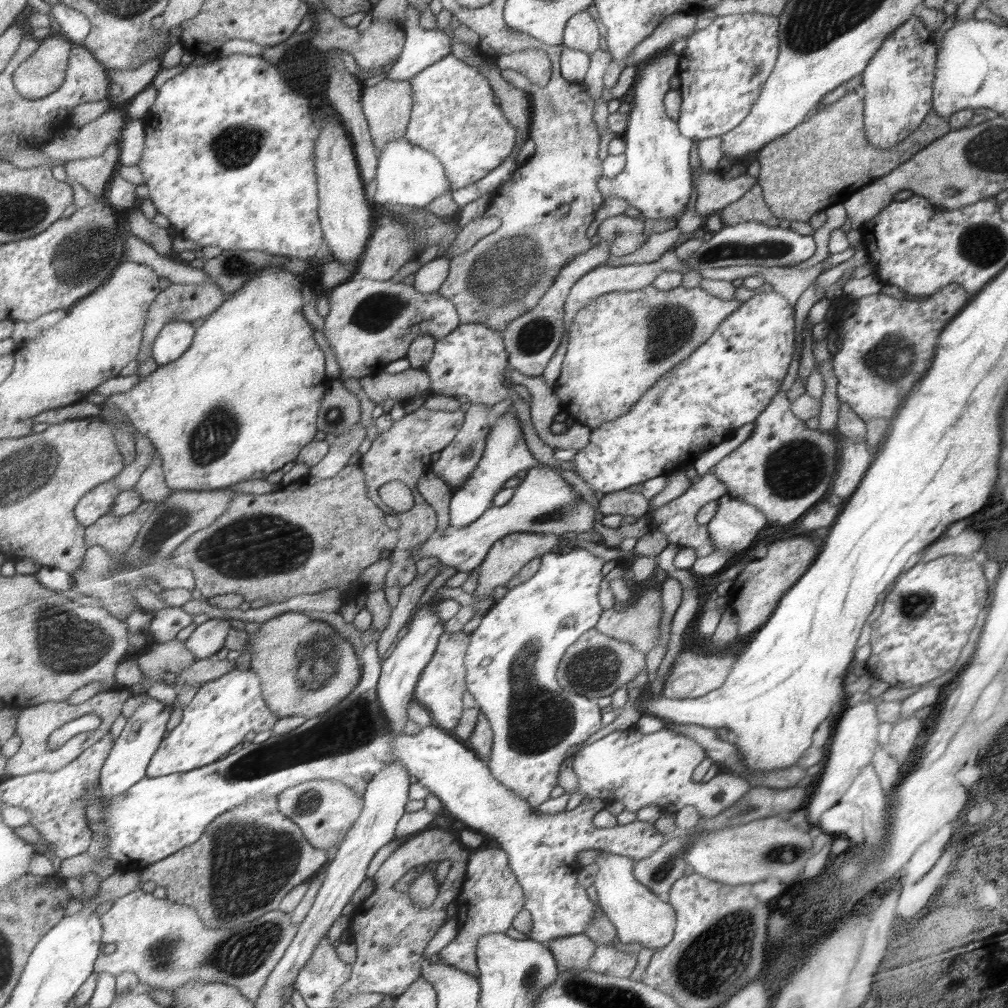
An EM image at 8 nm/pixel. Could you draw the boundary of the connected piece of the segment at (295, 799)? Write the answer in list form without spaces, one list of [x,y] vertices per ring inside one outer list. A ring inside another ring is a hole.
[[[329,780],[305,782],[301,786],[293,786],[285,790],[285,794],[279,796],[281,812],[289,816],[291,820],[295,820],[305,830],[305,838],[313,844],[313,848],[321,848],[325,852],[331,846],[341,848],[349,830],[361,818],[363,806],[365,802],[361,800],[361,796],[355,790],[351,790],[343,782],[329,782]]]

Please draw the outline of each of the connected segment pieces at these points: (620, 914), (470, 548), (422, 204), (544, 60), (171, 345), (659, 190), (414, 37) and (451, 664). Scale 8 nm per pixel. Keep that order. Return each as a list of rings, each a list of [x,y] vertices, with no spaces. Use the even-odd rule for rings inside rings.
[[[595,848],[599,854],[593,864],[597,864],[599,872],[595,878],[595,886],[599,890],[599,904],[609,914],[613,924],[619,928],[619,940],[623,944],[635,944],[635,946],[651,946],[651,948],[663,948],[669,940],[673,940],[673,930],[677,924],[675,910],[669,902],[661,900],[657,894],[653,894],[641,880],[637,878],[637,866],[635,858],[613,854],[607,848]]]
[[[533,468],[525,476],[525,480],[517,486],[517,494],[507,506],[493,506],[489,512],[473,526],[469,528],[449,528],[445,534],[433,534],[425,546],[415,552],[417,560],[421,556],[435,556],[439,558],[445,568],[457,568],[459,572],[475,572],[479,570],[485,560],[489,558],[489,552],[495,548],[497,542],[511,534],[565,534],[565,532],[589,532],[595,526],[597,512],[595,508],[581,500],[577,502],[573,486],[555,470],[551,468]]]
[[[407,136],[389,140],[385,150],[381,150],[381,162],[375,184],[377,184],[375,200],[379,204],[393,202],[393,204],[407,204],[411,208],[427,208],[429,204],[435,202],[435,198],[441,198],[445,192],[453,188],[441,158],[413,144]]]
[[[525,48],[513,54],[497,56],[495,58],[497,66],[501,70],[521,70],[529,82],[537,82],[537,86],[549,86],[551,84],[551,74],[553,74],[553,62],[549,54],[541,48]]]
[[[171,322],[157,336],[153,346],[153,358],[159,366],[169,366],[181,360],[197,338],[197,328],[193,322]]]
[[[671,48],[657,52],[643,66],[635,84],[633,112],[629,116],[629,128],[625,136],[615,136],[609,150],[615,156],[629,156],[627,168],[615,180],[601,180],[599,186],[607,196],[623,196],[635,206],[645,218],[665,220],[679,218],[681,210],[689,204],[691,196],[691,166],[689,166],[689,148],[691,138],[685,138],[675,120],[669,118],[665,110],[665,94],[669,92],[669,78],[677,72],[677,60],[681,56],[673,54]]]
[[[409,2],[407,10],[407,46],[387,78],[413,80],[425,68],[453,54],[453,36],[445,30],[425,30],[421,26],[421,10]]]
[[[447,632],[441,638],[441,646],[437,654],[433,656],[433,662],[425,668],[425,674],[417,686],[417,704],[431,710],[433,714],[433,724],[447,730],[455,732],[459,726],[463,712],[465,712],[465,694],[469,692],[467,684],[467,652],[471,646],[471,634],[467,632]]]

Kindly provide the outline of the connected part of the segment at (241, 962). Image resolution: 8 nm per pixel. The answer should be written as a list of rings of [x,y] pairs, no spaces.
[[[141,888],[117,900],[103,920],[105,944],[115,942],[117,952],[105,954],[101,948],[95,972],[111,972],[115,976],[125,972],[139,974],[141,990],[145,992],[155,988],[173,992],[191,980],[223,982],[239,986],[255,1004],[261,1000],[273,970],[277,970],[299,934],[299,928],[293,926],[293,914],[281,908],[233,930],[209,930],[195,908],[167,898],[155,898]]]

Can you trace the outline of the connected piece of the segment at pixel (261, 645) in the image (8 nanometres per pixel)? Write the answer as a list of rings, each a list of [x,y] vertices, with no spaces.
[[[287,612],[281,614],[265,624],[255,634],[247,634],[245,648],[251,654],[251,670],[255,670],[261,676],[263,682],[263,696],[269,704],[269,708],[279,716],[321,716],[327,710],[333,710],[337,704],[341,704],[353,690],[357,690],[361,676],[363,676],[363,664],[359,658],[357,648],[347,640],[347,636],[341,636],[337,628],[333,628],[325,620],[313,620],[307,616],[307,612]]]

